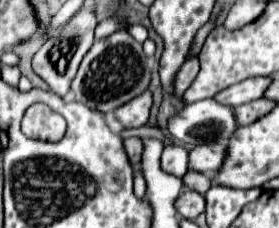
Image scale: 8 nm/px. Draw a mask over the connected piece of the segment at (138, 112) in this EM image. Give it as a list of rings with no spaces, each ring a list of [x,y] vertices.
[[[145,90],[141,96],[129,100],[127,104],[123,104],[121,108],[115,110],[117,120],[125,126],[125,128],[139,128],[145,126],[149,120],[149,108],[153,104],[151,92]]]

